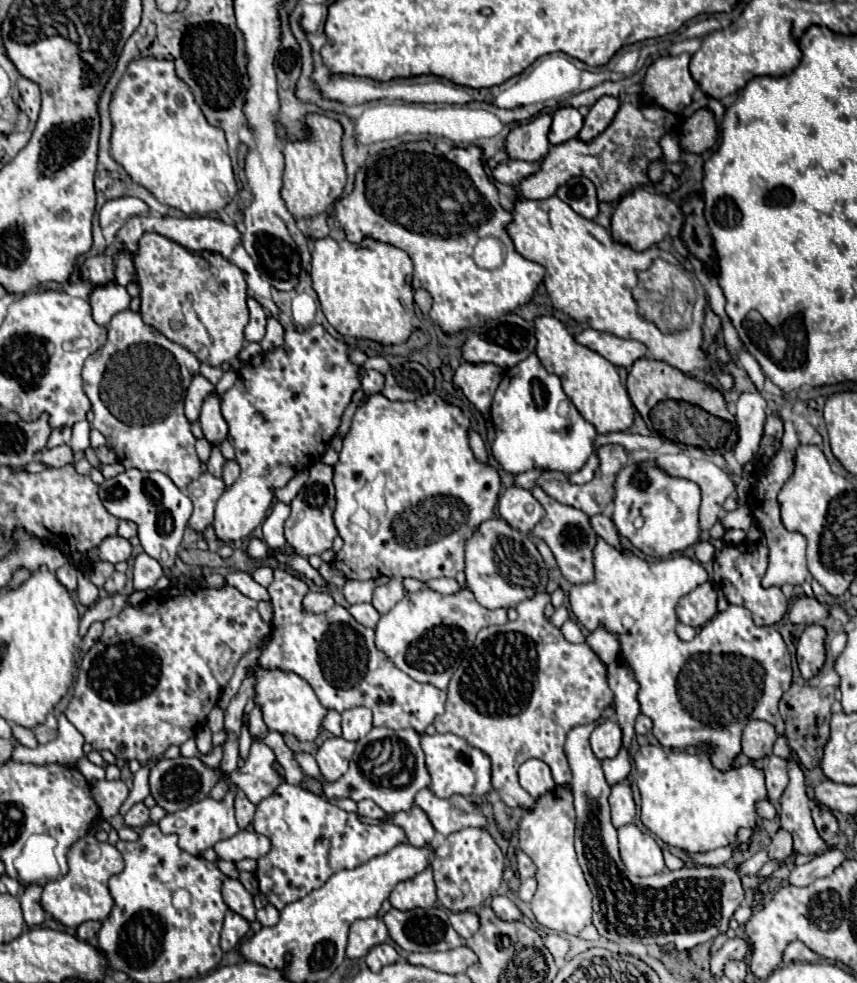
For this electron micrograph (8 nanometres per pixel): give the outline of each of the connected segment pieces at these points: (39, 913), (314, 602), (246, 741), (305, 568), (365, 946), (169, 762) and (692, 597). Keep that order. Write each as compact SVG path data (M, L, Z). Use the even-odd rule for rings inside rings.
M28 885L24 895L20 897L20 905L22 905L22 911L24 911L24 921L28 923L28 927L40 925L46 917L46 911L40 905L40 895L42 895L40 885Z
M312 591L312 593L308 593L308 597L304 597L304 607L312 613L324 613L332 605L336 605L336 603L328 591Z
M244 715L239 741L239 753L241 758L247 758L250 747L253 743L253 738L249 733L246 723L247 723L247 717Z
M276 551L276 559L278 559L280 563L290 565L294 571L302 573L306 579L310 579L310 581L318 581L318 575L320 575L320 573L308 563L308 559L300 557L300 555L286 555L286 553L282 553L282 551Z
M370 917L370 919L360 919L354 921L350 927L348 935L348 947L346 947L346 957L348 959L360 959L364 957L374 945L384 943L388 937L388 929L382 919Z
M186 757L162 759L150 771L150 791L162 809L166 809L168 813L174 813L188 807L194 801L202 801L204 797L208 797L212 785L216 785L216 781L220 779L224 779L220 771L212 771L210 767L190 767L190 759Z
M708 581L700 587L696 587L694 591L690 591L688 595L684 595L676 607L678 619L684 625L690 625L694 629L702 627L704 623L708 623L716 613L716 587Z

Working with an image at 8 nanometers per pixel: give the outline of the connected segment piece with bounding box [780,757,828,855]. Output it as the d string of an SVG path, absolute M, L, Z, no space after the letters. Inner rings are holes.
M794 757L788 759L788 775L790 775L790 783L780 799L782 829L786 829L794 837L796 853L822 855L828 851L828 845L818 835L816 825L812 821L810 807L808 807L810 799L806 795L806 783L804 783L804 771Z

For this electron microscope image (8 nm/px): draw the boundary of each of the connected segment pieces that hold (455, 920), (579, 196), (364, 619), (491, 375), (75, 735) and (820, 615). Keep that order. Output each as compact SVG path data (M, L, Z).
M474 911L452 913L452 915L450 915L450 923L452 923L452 927L456 929L456 933L458 933L460 937L464 937L464 939L472 937L472 935L476 933L476 929L480 927L478 917L476 917L476 913L474 913Z
M572 177L566 185L562 185L556 193L564 203L568 203L576 213L588 219L596 219L598 215L598 197L596 187L586 177Z
M358 603L354 607L348 609L352 613L352 617L356 617L356 621L360 621L364 627L376 627L378 619L380 619L380 613L374 609L372 603Z
M464 363L454 373L456 385L462 389L466 399L490 421L490 405L492 397L502 381L502 369L488 363L488 365L470 365Z
M60 713L58 717L58 735L54 741L46 743L46 745L38 745L36 749L28 747L16 747L12 757L14 761L32 761L36 765L44 765L44 761L52 761L52 763L60 763L60 765L74 765L82 755L82 745L84 745L84 737L82 733L66 719L64 713Z
M798 597L788 611L788 621L810 625L818 619L824 619L826 615L828 615L828 607L818 603L814 597Z

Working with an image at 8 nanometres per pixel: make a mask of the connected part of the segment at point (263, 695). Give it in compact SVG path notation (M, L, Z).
M252 665L248 671L254 673L256 685L254 685L254 703L262 709L264 723L268 729L274 729L278 733L292 733L300 741L314 741L318 737L318 731L322 727L322 719L326 715L326 709L320 705L318 697L314 695L308 681L304 681L300 675L292 671L282 669L264 669L262 665Z

